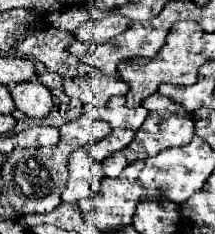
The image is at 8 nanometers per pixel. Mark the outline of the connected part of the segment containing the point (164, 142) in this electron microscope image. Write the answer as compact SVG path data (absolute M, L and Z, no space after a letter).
M152 94L142 102L144 108L148 108L148 116L144 120L144 124L135 134L133 141L122 151L115 152L101 162L104 174L107 177L118 177L122 170L127 166L130 159L144 159L156 154L160 154L166 148L174 148L174 146L186 146L192 138L194 138L194 126L192 126L192 118L190 114L180 106L174 104L170 98L160 96L160 94Z

